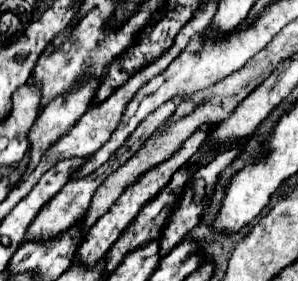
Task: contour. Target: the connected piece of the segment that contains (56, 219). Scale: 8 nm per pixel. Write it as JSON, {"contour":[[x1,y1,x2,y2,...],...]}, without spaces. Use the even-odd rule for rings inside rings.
{"contour":[[113,156,103,168,79,180,71,180,71,184,67,184,67,188,63,188,63,192,59,192,59,196,55,196,55,200,51,200,51,204,47,204,43,212,39,212,27,236,35,236,35,232,43,232,43,236,51,236,51,232,61,232,63,228,67,228,67,224,71,224,71,220,83,216,91,204,95,190,117,168,119,162,117,156]]}

